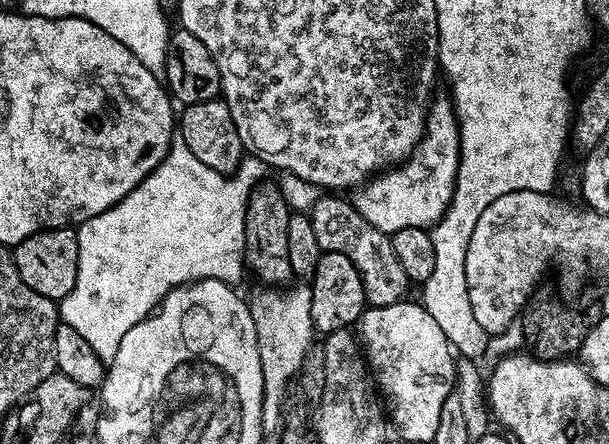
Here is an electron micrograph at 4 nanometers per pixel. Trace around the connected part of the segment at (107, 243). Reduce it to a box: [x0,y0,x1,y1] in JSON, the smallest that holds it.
[59,142,266,362]

